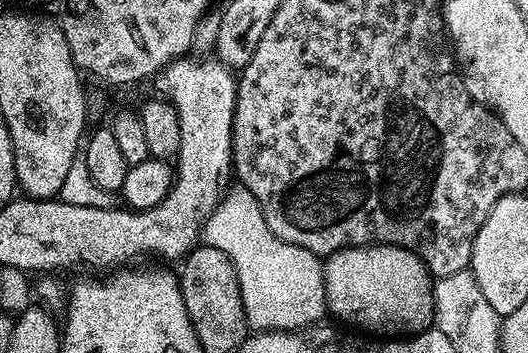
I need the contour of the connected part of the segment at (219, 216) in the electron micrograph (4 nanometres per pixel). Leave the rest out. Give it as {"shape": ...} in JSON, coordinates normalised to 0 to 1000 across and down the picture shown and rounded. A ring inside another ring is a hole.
{"shape":[[[441,521],[424,541],[419,569],[396,603],[396,618],[388,626],[384,686],[386,694],[419,705],[441,742],[451,810],[456,819],[466,907],[481,938],[563,935],[583,926],[591,915],[585,909],[593,901],[593,841],[598,833],[602,841],[616,816],[610,734],[591,720],[581,703],[566,703],[559,691],[544,691],[523,674],[513,646],[506,646],[506,623],[498,623],[498,601],[483,555],[475,555],[475,544],[468,544],[464,527]]]}

